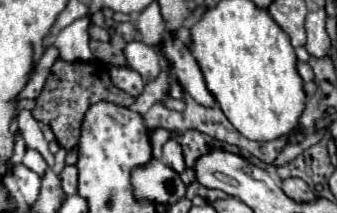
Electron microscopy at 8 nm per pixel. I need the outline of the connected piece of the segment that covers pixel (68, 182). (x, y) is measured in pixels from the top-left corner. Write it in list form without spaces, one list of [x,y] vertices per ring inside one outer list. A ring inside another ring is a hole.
[[[65,166],[61,172],[61,184],[65,196],[73,196],[77,192],[77,168],[75,166]]]

